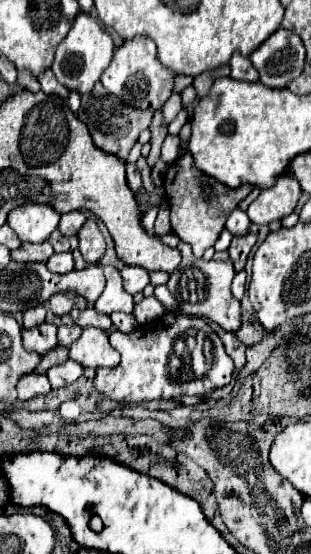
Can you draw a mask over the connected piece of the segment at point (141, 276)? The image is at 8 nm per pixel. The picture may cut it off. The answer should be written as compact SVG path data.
M124 265L124 269L120 271L122 275L122 281L124 281L124 289L128 293L138 293L142 291L148 283L150 283L150 277L148 277L148 271L142 269L142 267L134 267L134 265Z

